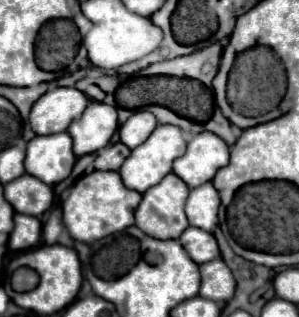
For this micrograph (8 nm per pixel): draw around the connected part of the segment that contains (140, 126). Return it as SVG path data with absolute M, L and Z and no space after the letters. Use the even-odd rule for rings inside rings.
M134 111L134 115L120 127L120 141L134 149L148 139L148 135L158 125L158 119L150 111Z

